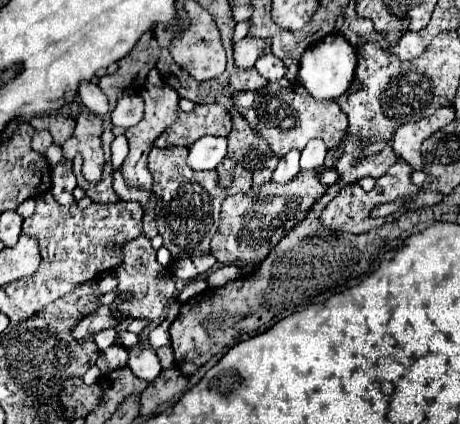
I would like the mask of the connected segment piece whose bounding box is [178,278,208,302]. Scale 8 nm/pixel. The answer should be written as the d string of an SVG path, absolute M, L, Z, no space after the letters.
M202 278L192 280L192 282L186 282L186 286L184 286L184 290L180 292L178 300L180 300L180 302L186 302L186 300L194 298L196 294L200 294L200 292L206 290L206 288L208 288L208 284L206 284L206 280L202 280Z

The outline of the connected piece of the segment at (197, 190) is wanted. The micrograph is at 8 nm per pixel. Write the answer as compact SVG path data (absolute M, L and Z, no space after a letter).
M168 146L168 148L152 148L148 156L148 170L154 176L154 194L156 194L156 222L158 232L164 238L164 248L170 250L174 258L182 258L184 254L204 256L210 254L210 240L218 230L220 206L226 194L246 192L242 188L252 188L252 174L242 168L234 170L234 182L230 188L220 188L216 184L216 172L196 172L186 166L188 148Z

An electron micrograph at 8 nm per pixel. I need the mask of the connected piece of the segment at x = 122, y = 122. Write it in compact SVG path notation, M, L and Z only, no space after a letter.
M122 96L118 100L118 110L112 112L112 124L130 128L142 120L144 100L142 96Z

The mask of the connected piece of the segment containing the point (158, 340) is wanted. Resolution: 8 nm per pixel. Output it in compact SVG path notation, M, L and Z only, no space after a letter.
M164 320L160 326L156 326L152 332L150 332L150 348L154 348L154 350L158 350L158 348L162 348L162 346L168 346L170 344L170 320Z

